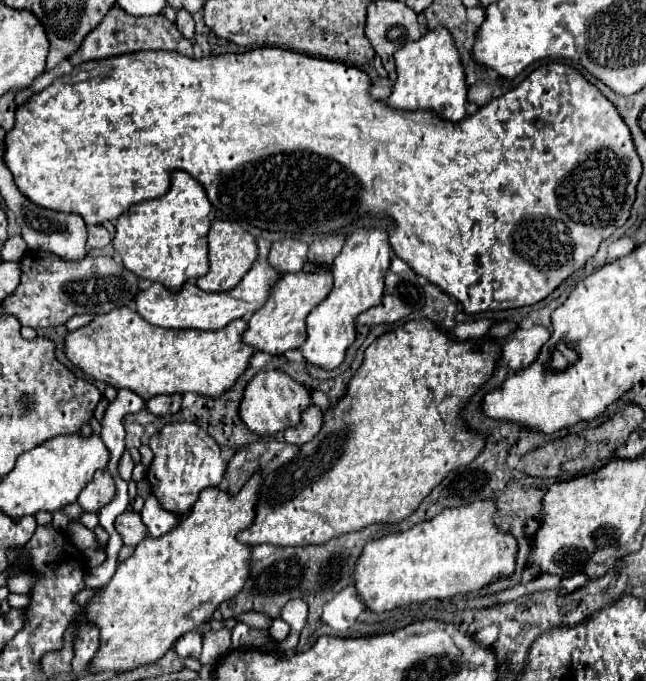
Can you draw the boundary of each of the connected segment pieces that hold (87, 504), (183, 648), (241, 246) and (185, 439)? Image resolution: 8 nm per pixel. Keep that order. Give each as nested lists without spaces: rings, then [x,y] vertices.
[[[100,470],[94,474],[94,478],[84,486],[84,490],[78,496],[78,504],[86,512],[96,512],[102,506],[106,506],[116,494],[114,478],[108,470]]]
[[[188,632],[176,642],[174,650],[178,652],[180,658],[188,658],[188,656],[196,658],[200,654],[200,650],[202,650],[202,636],[198,632]]]
[[[214,220],[212,222],[210,234],[208,234],[208,248],[210,248],[210,252],[208,252],[210,270],[206,276],[202,276],[196,282],[198,288],[202,288],[206,292],[232,290],[258,258],[258,246],[256,246],[254,236],[250,232],[246,232],[242,226],[238,226],[236,222],[228,222],[228,220]]]
[[[186,420],[166,424],[150,438],[150,448],[154,452],[154,460],[146,472],[146,480],[160,504],[174,514],[186,516],[198,500],[200,490],[218,486],[226,472],[226,462],[220,456],[220,446],[216,440],[212,440],[212,436],[208,436],[208,432],[204,432],[198,424]]]

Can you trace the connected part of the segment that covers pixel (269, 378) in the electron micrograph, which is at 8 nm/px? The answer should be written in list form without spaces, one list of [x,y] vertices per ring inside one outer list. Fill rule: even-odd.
[[[278,370],[258,372],[244,390],[244,398],[240,404],[240,418],[250,432],[258,436],[264,436],[264,434],[274,436],[290,426],[296,426],[306,406],[310,406],[310,392],[302,384],[294,382],[288,374]]]

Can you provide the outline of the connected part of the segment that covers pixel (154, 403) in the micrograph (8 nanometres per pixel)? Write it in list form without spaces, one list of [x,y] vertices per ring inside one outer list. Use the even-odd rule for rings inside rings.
[[[154,396],[152,400],[146,402],[146,408],[154,416],[166,416],[170,412],[176,414],[180,410],[180,402],[182,402],[182,396]]]

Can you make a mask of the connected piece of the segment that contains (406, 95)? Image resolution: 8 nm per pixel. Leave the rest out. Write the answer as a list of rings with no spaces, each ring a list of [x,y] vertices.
[[[448,28],[428,30],[420,40],[404,44],[394,54],[394,60],[398,78],[392,88],[392,96],[386,100],[390,106],[398,110],[432,110],[450,122],[458,122],[466,116],[466,74]]]

